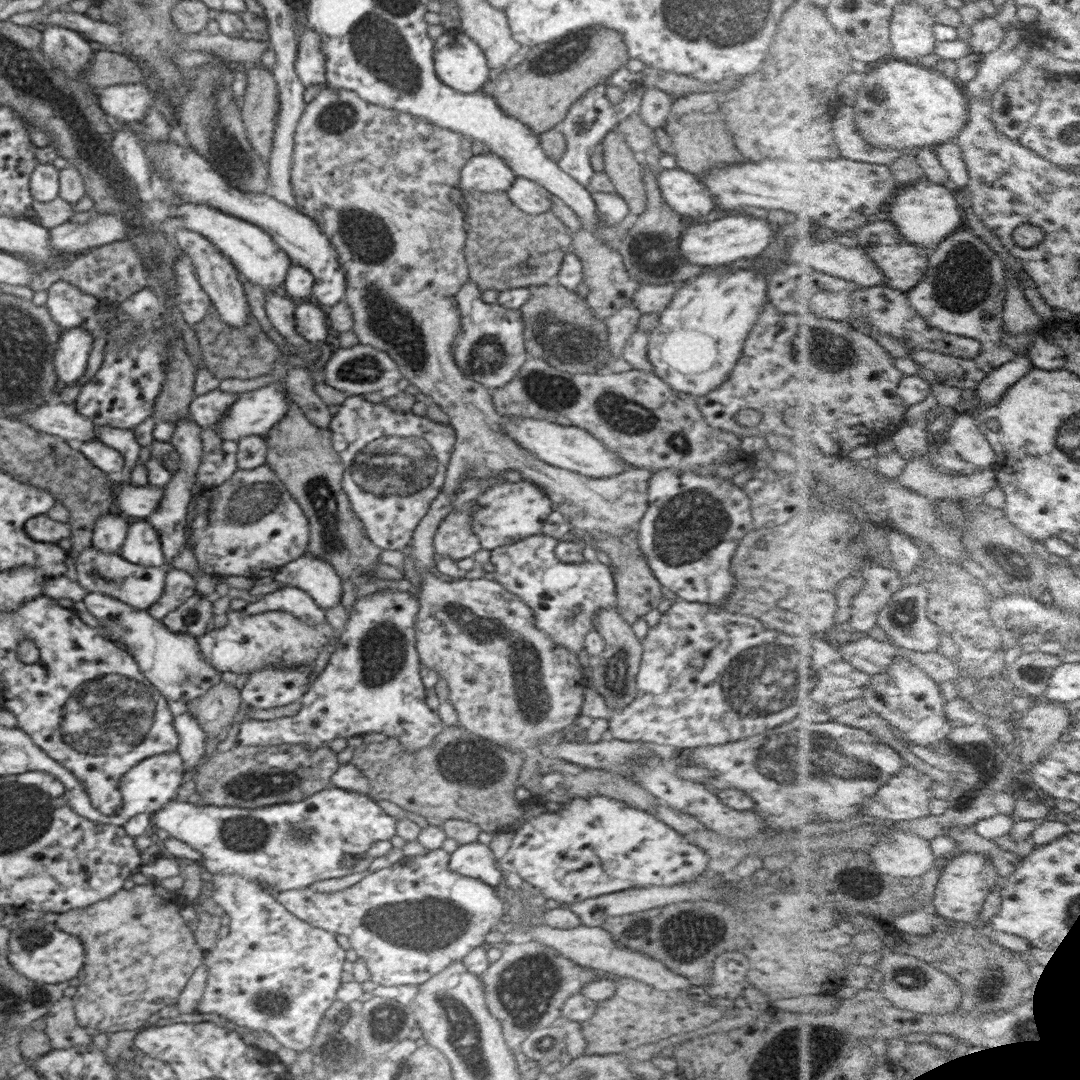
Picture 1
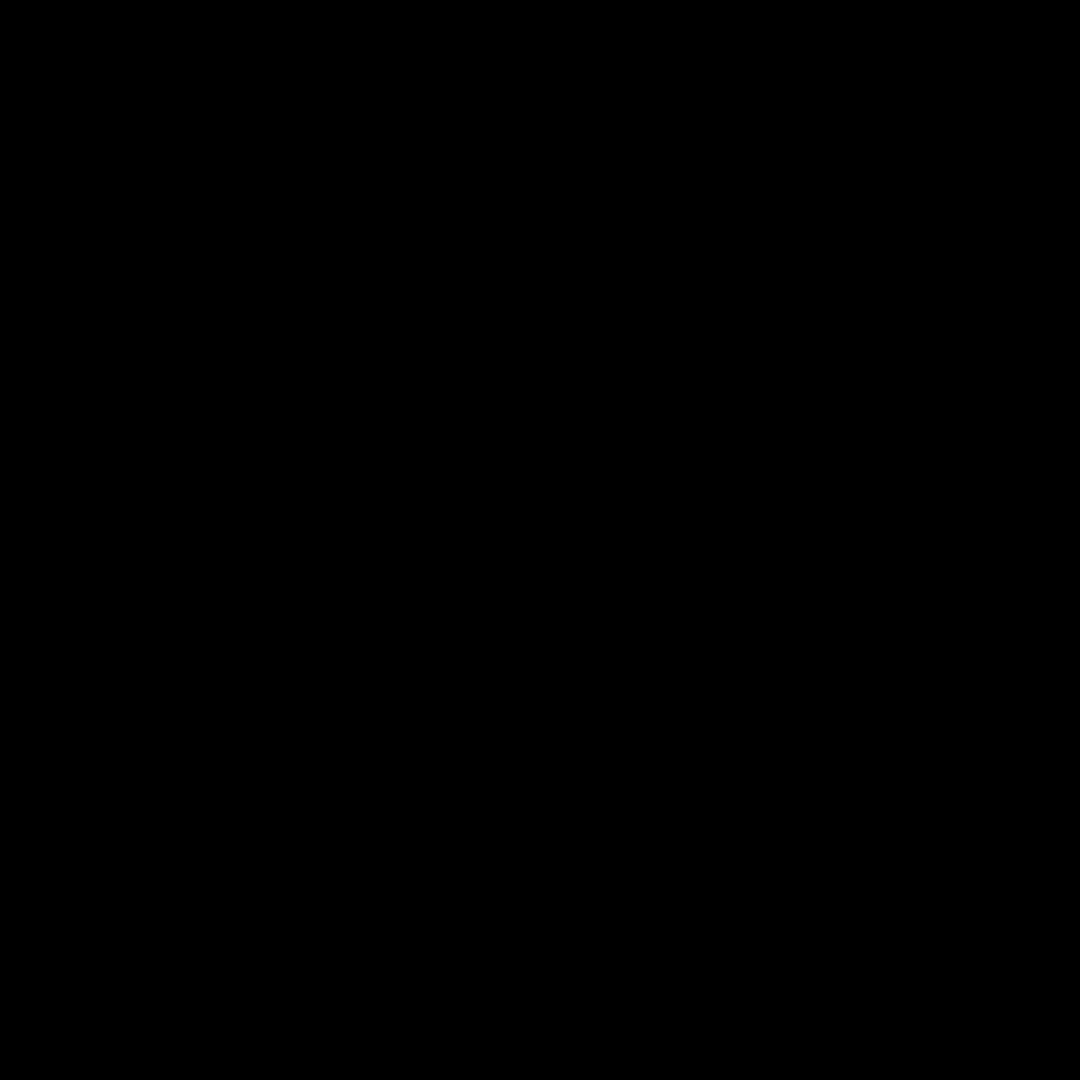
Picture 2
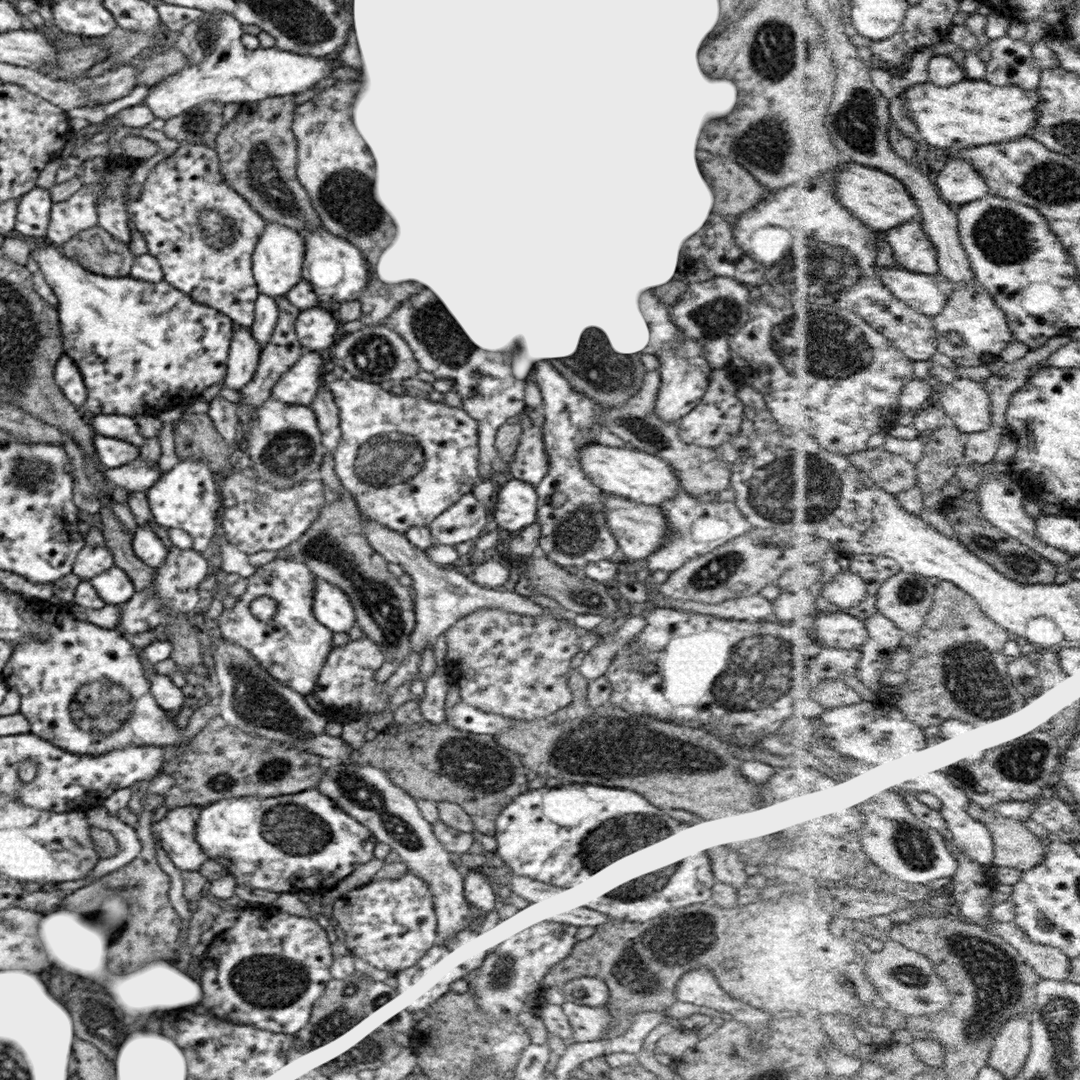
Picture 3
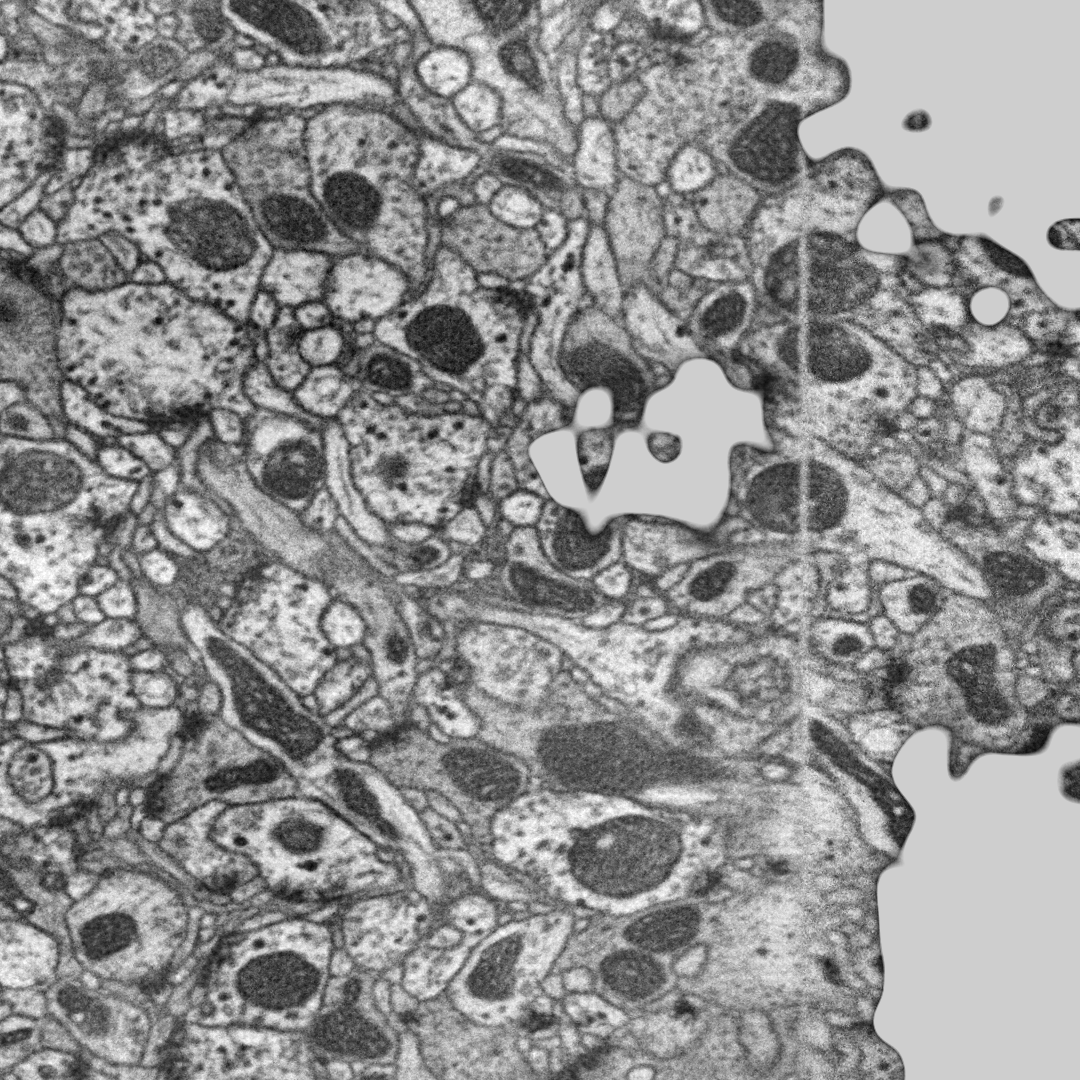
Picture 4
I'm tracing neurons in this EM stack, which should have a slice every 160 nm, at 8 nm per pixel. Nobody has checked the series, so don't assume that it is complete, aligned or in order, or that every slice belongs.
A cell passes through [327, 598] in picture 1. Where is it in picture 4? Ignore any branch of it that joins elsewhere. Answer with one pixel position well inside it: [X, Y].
[344, 628]

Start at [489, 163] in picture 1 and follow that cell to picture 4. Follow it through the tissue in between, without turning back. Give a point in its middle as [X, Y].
[439, 164]

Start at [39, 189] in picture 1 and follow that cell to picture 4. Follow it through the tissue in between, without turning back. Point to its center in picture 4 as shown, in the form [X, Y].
[39, 230]

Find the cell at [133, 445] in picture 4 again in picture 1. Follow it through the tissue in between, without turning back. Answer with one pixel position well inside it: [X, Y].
[61, 420]

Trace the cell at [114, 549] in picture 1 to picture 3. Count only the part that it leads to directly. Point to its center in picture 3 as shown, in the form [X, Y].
[92, 562]

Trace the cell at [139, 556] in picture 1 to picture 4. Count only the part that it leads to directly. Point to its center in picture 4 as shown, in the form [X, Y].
[161, 568]

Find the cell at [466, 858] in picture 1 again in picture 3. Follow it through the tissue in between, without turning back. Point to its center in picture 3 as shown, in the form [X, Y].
[477, 891]

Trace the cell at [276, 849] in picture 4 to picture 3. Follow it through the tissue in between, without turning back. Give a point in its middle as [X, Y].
[302, 843]

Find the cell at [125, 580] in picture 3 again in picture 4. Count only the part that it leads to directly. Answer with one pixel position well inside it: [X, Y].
[119, 602]

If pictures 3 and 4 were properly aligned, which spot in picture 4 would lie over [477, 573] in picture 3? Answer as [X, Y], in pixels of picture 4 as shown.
[480, 578]

